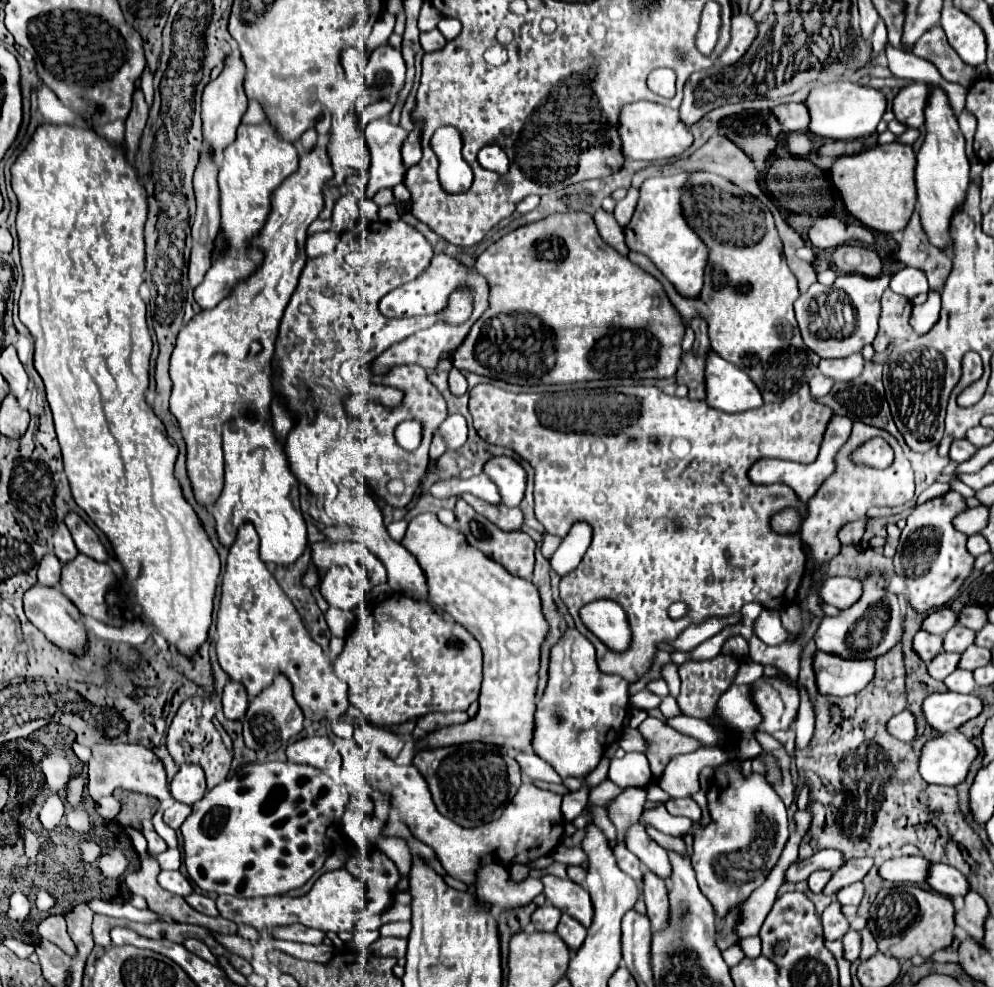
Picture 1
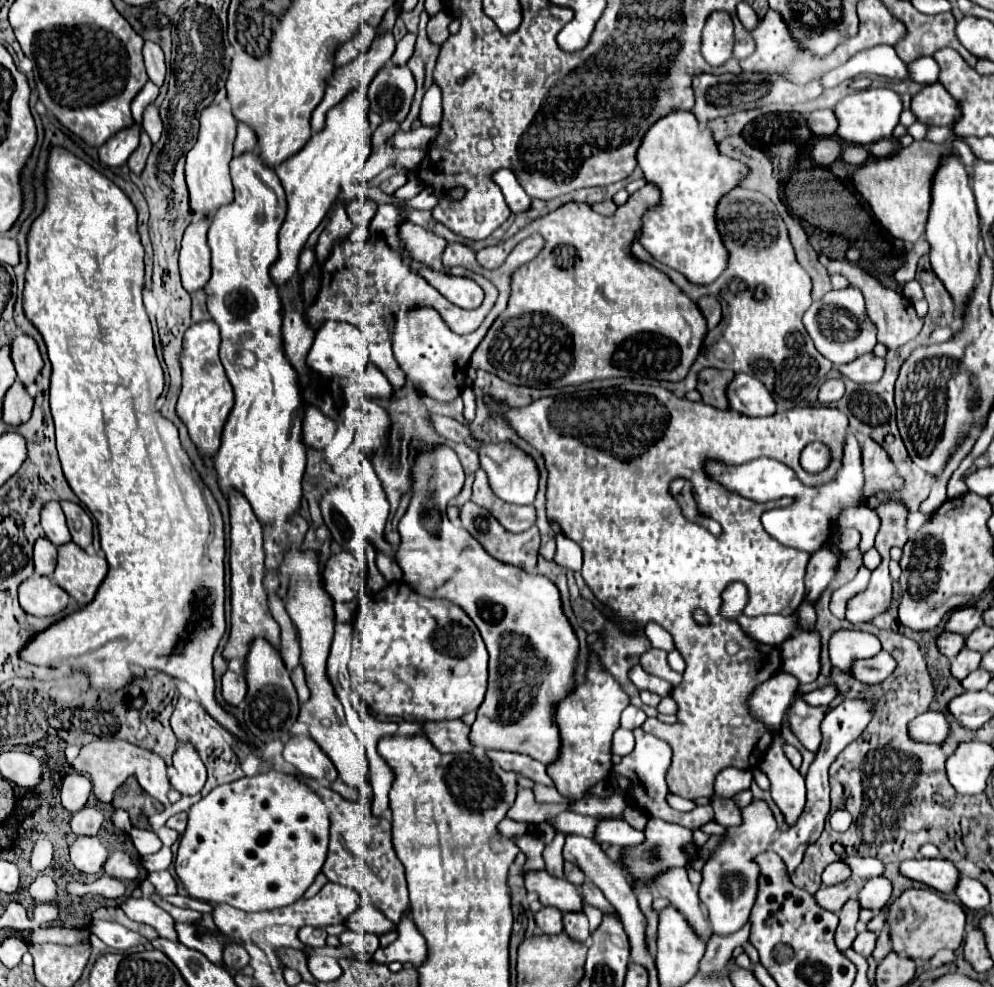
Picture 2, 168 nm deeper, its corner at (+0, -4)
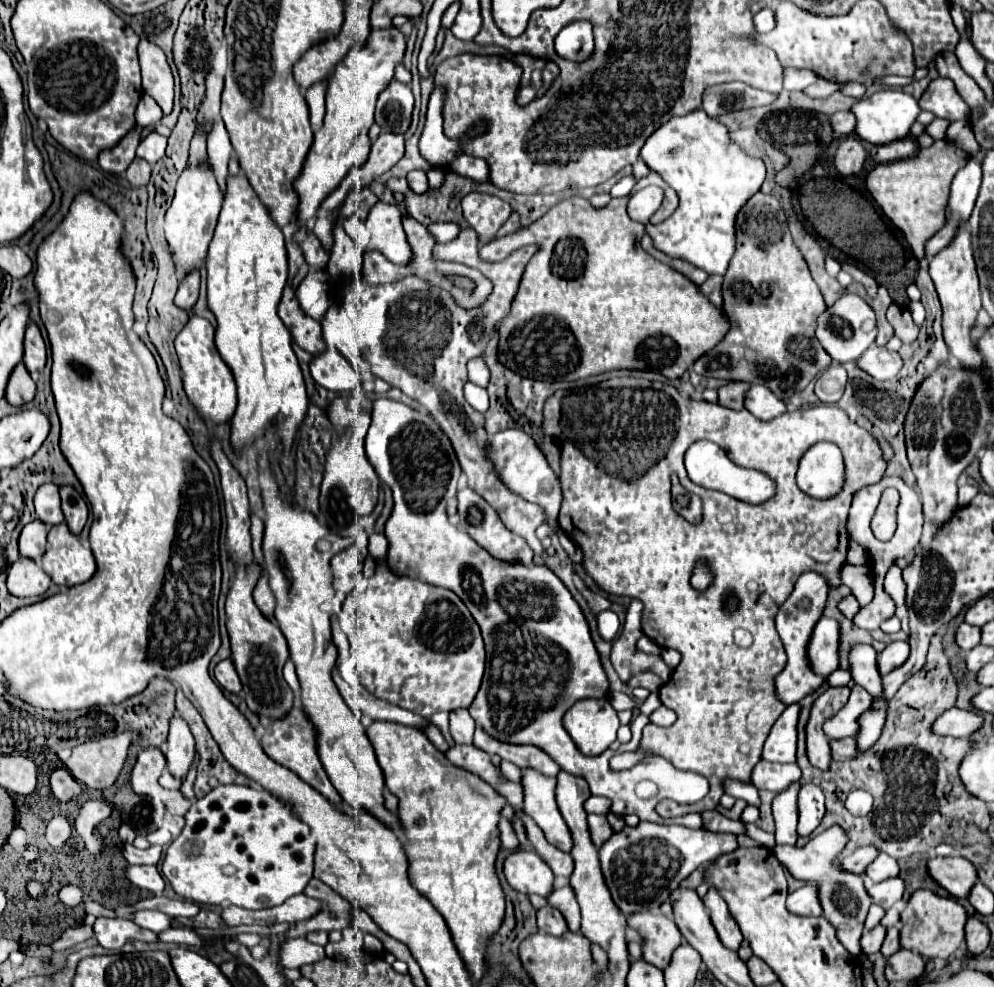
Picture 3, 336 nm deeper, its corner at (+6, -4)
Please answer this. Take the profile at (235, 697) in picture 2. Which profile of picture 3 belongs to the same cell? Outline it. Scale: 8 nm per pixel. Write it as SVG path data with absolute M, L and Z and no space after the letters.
M227 658L215 666L215 680L231 694L237 694L241 690L241 682L237 678L237 672L235 672L231 658Z

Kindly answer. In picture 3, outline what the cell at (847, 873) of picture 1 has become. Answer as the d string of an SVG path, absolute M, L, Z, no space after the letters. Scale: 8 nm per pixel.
M805 884L803 888L795 890L787 898L787 906L793 914L801 916L821 916L823 908L819 902L819 888L813 884Z

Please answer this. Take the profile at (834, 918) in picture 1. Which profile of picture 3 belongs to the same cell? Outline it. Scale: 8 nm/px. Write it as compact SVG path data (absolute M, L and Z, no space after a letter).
M831 826L829 830L825 830L819 836L811 838L803 848L797 848L797 846L775 846L773 854L777 856L777 860L781 860L781 864L795 878L819 886L823 916L829 918L829 922L835 926L837 938L849 950L849 954L859 956L861 954L859 938L861 938L863 922L865 922L865 916L867 916L867 910L869 910L871 902L869 902L869 894L863 888L861 876L845 874L843 870L839 870L839 866L833 864L833 858L845 848L845 844L847 844L845 832L839 826Z

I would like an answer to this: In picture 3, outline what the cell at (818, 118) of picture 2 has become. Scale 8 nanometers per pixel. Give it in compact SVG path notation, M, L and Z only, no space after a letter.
M835 112L829 116L831 128L835 132L835 136L849 136L853 134L853 126L855 126L855 118L849 112Z

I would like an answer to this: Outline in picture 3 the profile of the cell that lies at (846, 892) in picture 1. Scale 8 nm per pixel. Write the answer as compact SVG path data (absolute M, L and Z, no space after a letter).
M895 876L895 878L889 878L889 880L883 880L879 884L869 886L867 894L871 896L873 904L879 904L881 908L889 910L897 900L901 900L903 888L905 888L903 880L899 876Z

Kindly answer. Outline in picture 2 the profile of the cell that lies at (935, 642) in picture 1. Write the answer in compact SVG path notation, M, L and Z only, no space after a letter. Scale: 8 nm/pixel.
M945 632L937 638L937 646L939 646L941 654L945 654L947 658L955 658L955 654L959 654L959 650L963 650L963 642L965 642L963 634Z

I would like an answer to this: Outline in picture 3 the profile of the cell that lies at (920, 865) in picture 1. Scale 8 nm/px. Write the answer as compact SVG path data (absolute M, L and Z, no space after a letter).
M959 856L927 860L927 874L955 898L967 898L971 886L977 882L975 866Z

